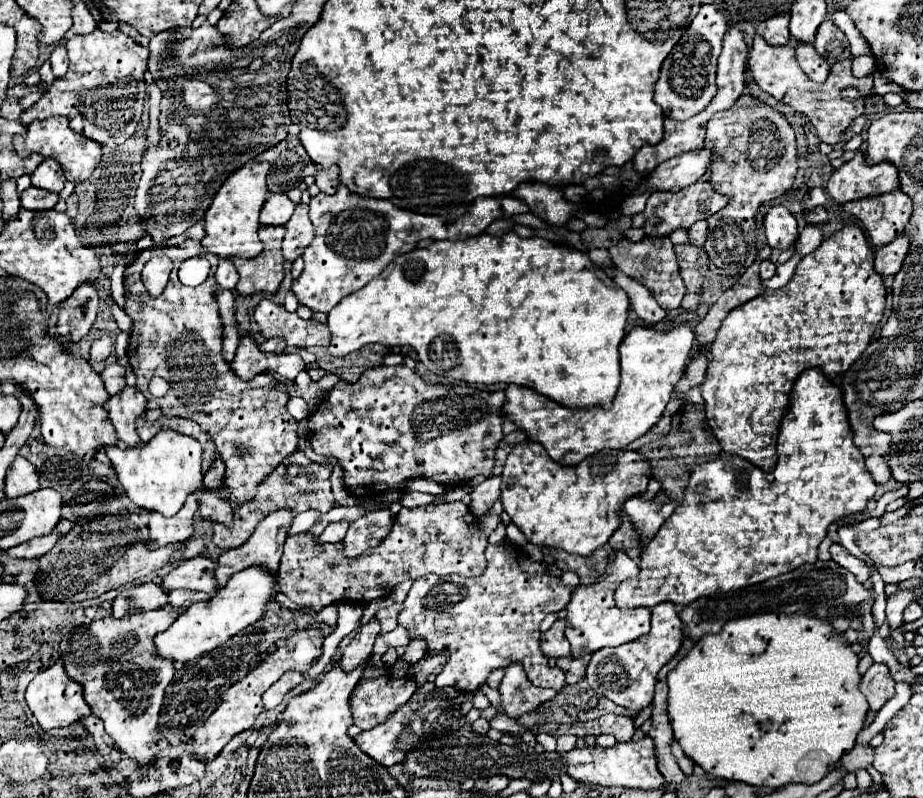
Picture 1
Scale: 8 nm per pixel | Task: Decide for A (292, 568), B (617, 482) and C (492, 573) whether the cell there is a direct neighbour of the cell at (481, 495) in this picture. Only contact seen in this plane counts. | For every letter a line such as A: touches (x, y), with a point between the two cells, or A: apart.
A: touches (473, 513)
B: touches (500, 486)
C: apart

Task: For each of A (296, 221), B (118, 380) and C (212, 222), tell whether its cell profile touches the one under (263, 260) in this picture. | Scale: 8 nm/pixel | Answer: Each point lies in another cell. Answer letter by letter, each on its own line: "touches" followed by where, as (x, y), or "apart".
A: touches (281, 244)
B: apart
C: touches (258, 254)

